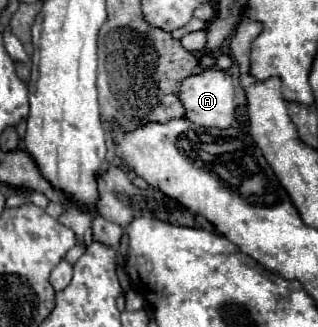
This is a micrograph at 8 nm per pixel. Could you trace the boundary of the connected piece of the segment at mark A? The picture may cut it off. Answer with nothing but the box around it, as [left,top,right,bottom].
[177,69,235,127]

